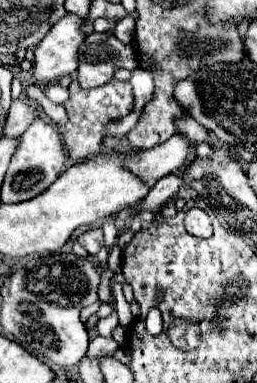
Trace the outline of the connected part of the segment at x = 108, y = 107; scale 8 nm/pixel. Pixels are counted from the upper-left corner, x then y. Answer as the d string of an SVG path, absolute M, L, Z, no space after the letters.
M73 80L69 90L69 98L64 105L68 121L58 125L58 131L62 135L62 141L66 145L66 153L74 163L80 163L84 159L96 157L100 153L100 145L106 137L106 125L110 121L120 121L132 111L134 97L132 97L132 85L130 81L110 81L96 89L81 89L78 82Z

